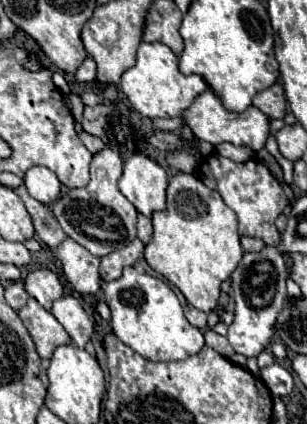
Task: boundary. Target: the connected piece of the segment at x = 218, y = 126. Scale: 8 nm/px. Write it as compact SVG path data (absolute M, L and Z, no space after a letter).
M205 90L189 108L187 112L183 112L187 124L191 126L191 130L195 132L195 136L199 140L207 140L211 144L221 144L221 142L231 142L231 144L239 144L239 146L247 146L255 152L259 152L267 138L269 138L269 118L255 106L249 106L245 112L231 112L223 106L223 102L219 100L219 96L213 90Z

